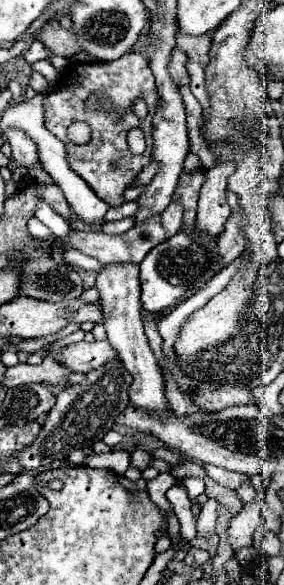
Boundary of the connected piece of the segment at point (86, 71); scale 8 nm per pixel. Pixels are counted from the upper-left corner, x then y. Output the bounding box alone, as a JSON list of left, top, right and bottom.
[44,52,158,206]

